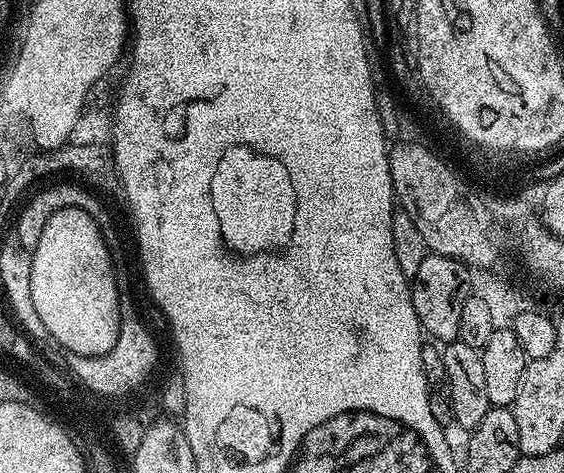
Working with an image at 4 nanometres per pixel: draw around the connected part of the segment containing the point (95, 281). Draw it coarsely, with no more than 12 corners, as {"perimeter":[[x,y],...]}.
{"perimeter":[[84,209],[48,217],[32,305],[64,352],[116,345],[108,240]]}

